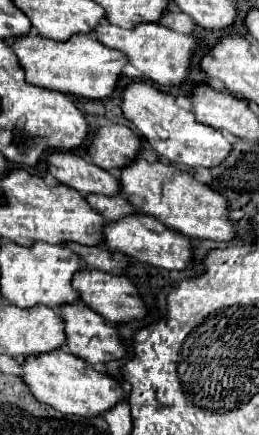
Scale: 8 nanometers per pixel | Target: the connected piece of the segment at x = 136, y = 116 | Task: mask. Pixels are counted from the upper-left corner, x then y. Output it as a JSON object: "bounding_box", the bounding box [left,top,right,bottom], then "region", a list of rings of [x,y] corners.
{"bounding_box":[121,81,233,169],"region":[[[133,81],[131,85],[127,85],[127,89],[123,91],[121,109],[125,119],[133,123],[143,139],[169,163],[181,163],[191,169],[211,169],[221,165],[233,151],[233,143],[221,131],[195,121],[195,115],[191,111],[177,107],[173,95],[157,89],[147,81]]]}

